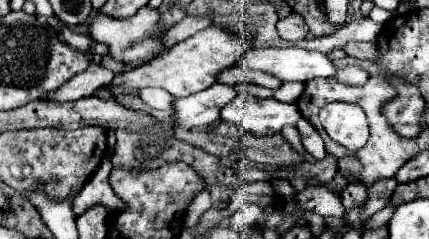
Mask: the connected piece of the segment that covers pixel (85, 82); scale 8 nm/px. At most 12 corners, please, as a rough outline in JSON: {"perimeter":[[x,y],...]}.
{"perimeter":[[91,64],[47,100],[71,102],[93,94],[113,76]]}

